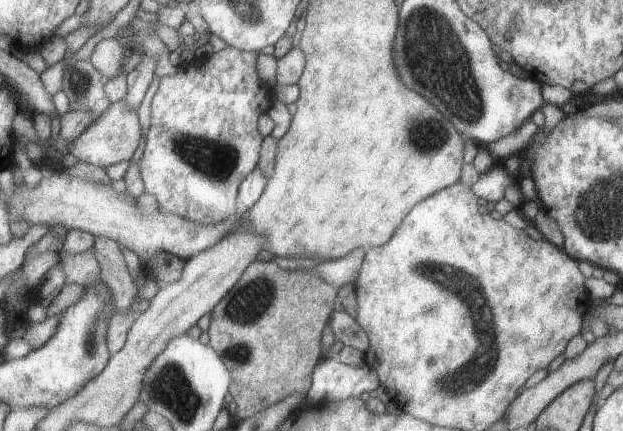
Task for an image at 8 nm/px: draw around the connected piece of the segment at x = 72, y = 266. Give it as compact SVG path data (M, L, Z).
M92 248L81 253L67 254L61 251L59 256L61 257L59 264L65 270L67 284L80 284L87 288L102 280L101 268Z

